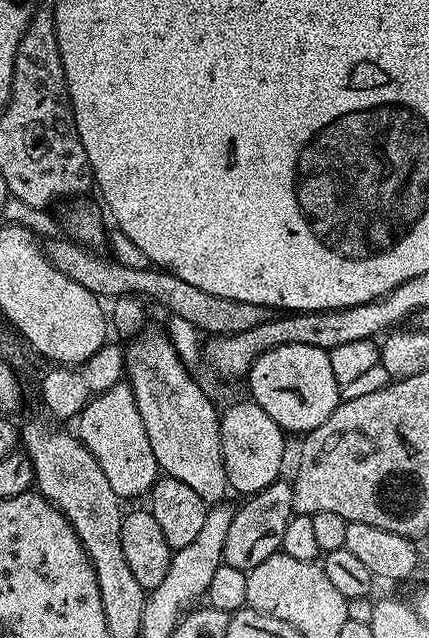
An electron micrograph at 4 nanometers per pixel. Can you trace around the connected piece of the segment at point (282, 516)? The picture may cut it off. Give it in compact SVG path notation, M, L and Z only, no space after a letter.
M278 480L266 490L260 490L258 494L246 497L242 502L245 503L242 504L241 510L239 506L234 513L231 528L227 528L223 562L224 565L248 572L281 550L283 534L295 514L293 487L288 481Z

